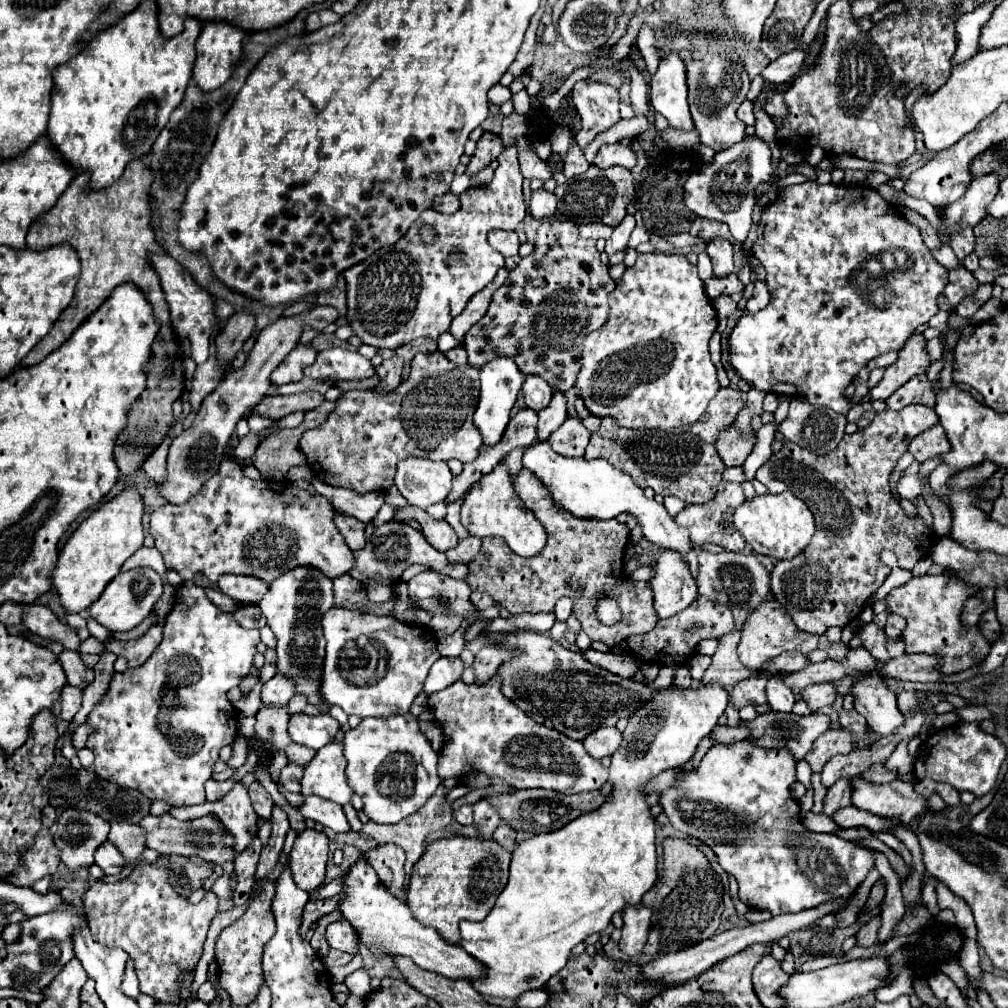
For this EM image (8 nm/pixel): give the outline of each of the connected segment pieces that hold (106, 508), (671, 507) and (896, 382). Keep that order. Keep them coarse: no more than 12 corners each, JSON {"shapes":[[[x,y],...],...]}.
{"shapes":[[[132,487],[92,511],[58,553],[64,613],[102,595],[142,547]],[[674,496],[664,498],[664,506],[672,517],[687,504]],[[914,333],[870,397],[888,399],[930,367],[926,339]]]}

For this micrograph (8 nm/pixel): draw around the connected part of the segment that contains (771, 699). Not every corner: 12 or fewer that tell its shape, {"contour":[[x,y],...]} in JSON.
{"contour":[[780,677],[766,683],[774,711],[792,711],[794,693]]}

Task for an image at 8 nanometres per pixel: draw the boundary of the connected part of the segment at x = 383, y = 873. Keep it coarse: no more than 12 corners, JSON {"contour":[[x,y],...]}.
{"contour":[[398,845],[366,851],[368,863],[394,897],[404,897],[404,851]]}

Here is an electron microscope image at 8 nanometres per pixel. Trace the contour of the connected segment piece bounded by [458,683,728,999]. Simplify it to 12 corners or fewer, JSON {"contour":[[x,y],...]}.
{"contour":[[722,683],[656,691],[612,797],[522,841],[460,947],[516,999],[656,883],[640,787],[692,759]]}

